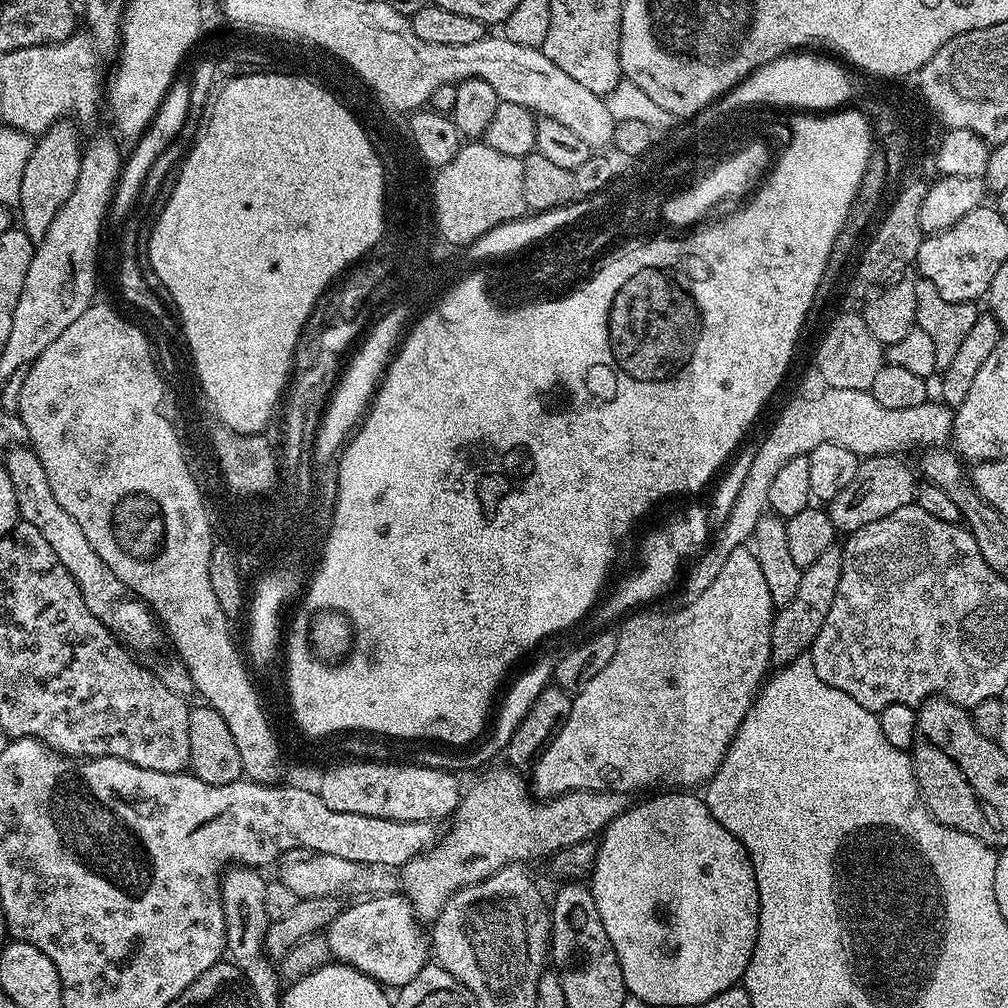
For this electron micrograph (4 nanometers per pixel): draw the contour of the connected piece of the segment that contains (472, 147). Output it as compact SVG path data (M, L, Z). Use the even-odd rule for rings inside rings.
M468 142L461 147L460 153L438 174L440 181L437 183L437 199L439 201L440 226L444 236L448 240L468 240L474 243L481 238L488 230L495 227L490 224L490 204L502 204L502 198L506 198L506 188L516 190L522 188L522 166L523 159L510 154L501 154L494 150L489 144L483 142Z

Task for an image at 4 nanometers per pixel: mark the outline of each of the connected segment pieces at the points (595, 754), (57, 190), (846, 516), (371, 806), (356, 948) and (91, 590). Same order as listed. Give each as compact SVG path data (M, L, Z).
M745 546L734 550L734 554L730 554L730 558L726 558L726 562L722 565L722 571L718 573L718 578L714 578L714 582L710 582L710 586L706 586L706 590L702 590L702 594L698 594L698 598L687 601L677 612L648 612L652 610L644 610L639 614L632 614L623 621L622 627L619 629L616 637L616 649L614 650L614 658L610 658L610 662L606 662L606 666L602 670L598 670L598 674L594 674L594 678L590 678L590 682L586 682L583 688L575 693L572 701L572 709L570 710L570 718L566 718L566 722L562 726L562 730L554 738L554 742L550 742L550 746L538 758L538 762L533 764L530 769L530 788L537 797L551 798L561 796L564 792L623 792L634 794L640 792L643 788L648 788L651 784L668 784L664 786L675 786L680 790L695 789L695 784L699 786L707 785L712 776L718 770L718 766L722 762L722 758L728 753L728 747L732 744L732 739L736 736L738 726L742 726L742 718L746 718L746 714L751 710L753 703L758 695L758 689L765 683L766 677L770 672L770 661L772 658L772 618L774 615L774 605L772 595L770 594L770 586L766 586L766 577L762 574L762 569L758 567L758 558L754 558L751 547Z
M68 118L57 120L55 124L49 126L48 131L40 133L32 145L32 153L26 162L26 170L22 174L18 224L34 242L39 242L44 237L46 230L50 228L50 222L54 220L54 214L58 214L62 202L70 198L78 180L82 139L80 140L72 123L73 121Z
M896 454L861 459L858 474L854 474L854 479L826 504L828 518L836 527L837 533L857 532L862 526L870 526L870 522L878 522L878 518L886 518L886 514L894 514L894 510L902 510L915 501L917 473L913 469L912 473L900 460L903 459Z
M368 759L363 765L336 768L335 771L323 773L324 799L330 810L346 814L366 814L374 818L387 820L431 820L451 817L460 804L462 784L451 771L440 766L421 768L413 762L407 764L384 764L375 759Z
M376 894L371 898L349 908L341 907L340 913L328 923L328 951L339 963L349 964L382 986L398 990L429 963L430 940L425 929L423 932L419 928L411 902L402 894Z
M14 446L5 454L7 456L4 467L10 475L11 485L14 486L20 520L37 527L42 538L50 543L50 548L54 550L62 566L82 590L83 602L90 610L90 614L94 614L110 629L113 636L131 651L138 654L153 651L155 648L148 644L148 636L162 636L162 632L152 610L139 597L127 596L128 587L98 558L98 554L94 553L90 542L86 542L86 536L79 529L78 522L58 505L58 500L50 489L46 472L38 462L35 452L26 446Z

